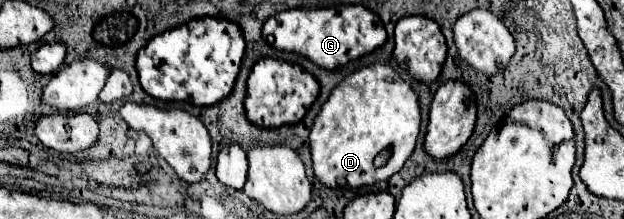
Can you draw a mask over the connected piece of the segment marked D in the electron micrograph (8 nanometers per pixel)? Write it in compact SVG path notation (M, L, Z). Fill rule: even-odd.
M373 63L367 67L361 67L355 73L347 75L331 91L329 99L323 103L319 115L315 117L315 123L309 133L315 177L327 187L363 187L363 185L373 185L377 181L385 181L393 173L397 173L405 165L409 155L413 153L417 137L419 137L419 125L421 125L419 97L411 89L411 85L407 81L403 81L401 75L389 65ZM385 147L393 147L391 159L387 161L387 165L375 167L373 159Z

